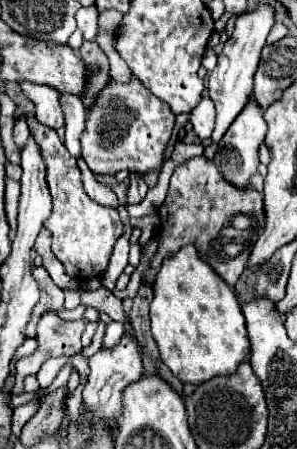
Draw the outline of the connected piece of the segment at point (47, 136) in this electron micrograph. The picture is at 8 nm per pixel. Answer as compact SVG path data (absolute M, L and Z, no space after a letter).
M26 113L26 123L42 151L42 159L46 165L46 181L54 203L52 213L44 223L44 227L50 229L52 233L52 253L62 261L70 277L76 279L100 277L108 267L114 243L124 233L124 225L118 217L118 211L112 207L102 207L86 195L82 187L82 173L76 165L76 159L66 151L64 143L58 139L54 129L38 123L32 113Z

